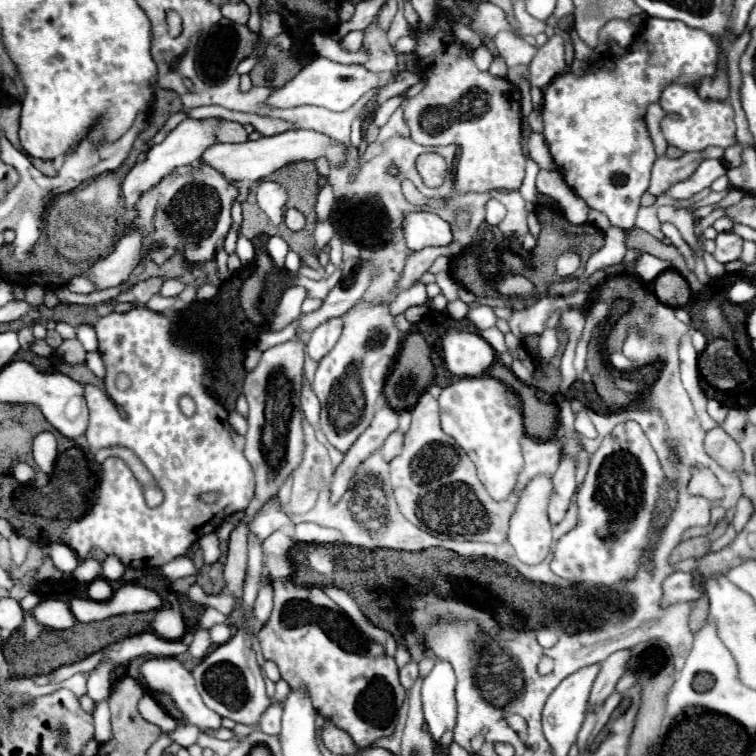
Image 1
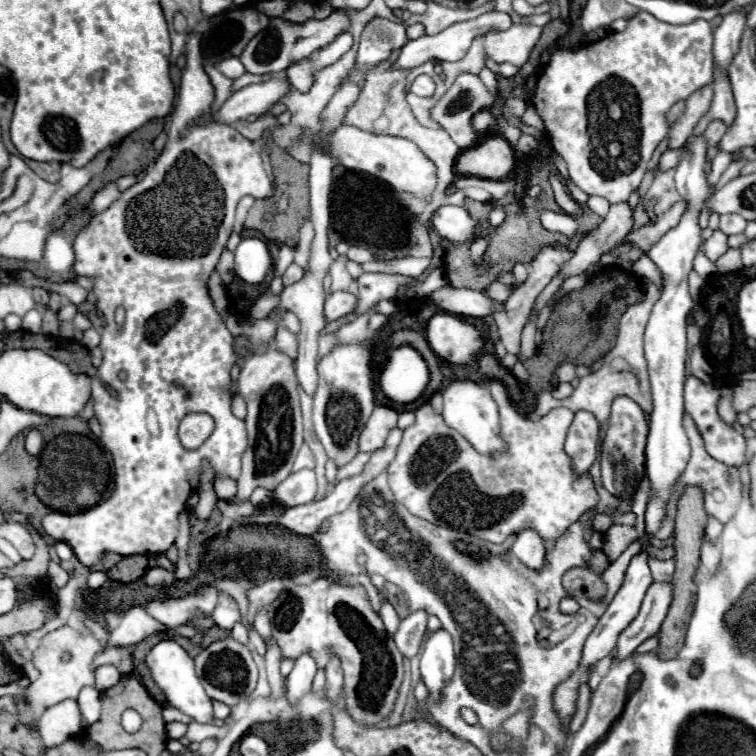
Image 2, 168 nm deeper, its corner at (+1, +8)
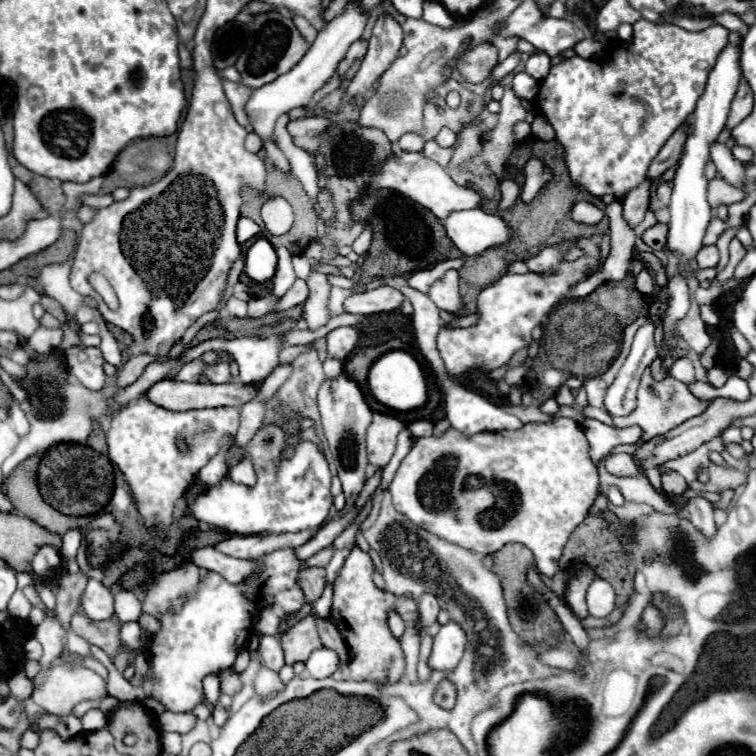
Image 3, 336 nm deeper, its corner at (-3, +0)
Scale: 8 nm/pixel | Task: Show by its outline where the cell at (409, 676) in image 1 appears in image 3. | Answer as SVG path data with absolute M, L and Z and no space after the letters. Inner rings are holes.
M423 594L419 600L419 630L425 630L427 626L431 626L433 622L437 622L437 614L439 614L439 604L435 600L433 594Z

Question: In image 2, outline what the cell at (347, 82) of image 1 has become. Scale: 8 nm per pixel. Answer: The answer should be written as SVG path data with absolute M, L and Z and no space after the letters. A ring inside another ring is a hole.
M497 10L485 12L485 14L481 14L481 16L475 18L475 20L457 22L457 24L445 28L445 30L439 32L439 34L421 36L421 38L417 38L417 40L407 42L407 44L403 46L403 50L401 50L399 60L395 62L395 68L415 68L415 66L425 64L427 60L451 60L451 62L453 62L453 60L461 60L461 58L467 54L467 50L469 50L473 38L483 36L483 34L489 34L489 32L493 32L493 30L501 32L501 30L507 30L509 26L511 26L511 16L505 14L505 12L497 12Z

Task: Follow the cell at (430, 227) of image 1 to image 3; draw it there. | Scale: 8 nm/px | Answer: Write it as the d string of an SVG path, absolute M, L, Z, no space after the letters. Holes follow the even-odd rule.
M479 208L451 212L441 224L465 256L477 256L491 246L503 244L511 236L511 230L501 216L485 214Z

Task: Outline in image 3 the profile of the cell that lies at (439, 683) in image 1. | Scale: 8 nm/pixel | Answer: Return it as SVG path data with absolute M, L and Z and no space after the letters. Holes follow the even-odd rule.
M447 622L445 626L441 626L439 634L433 638L433 650L427 660L429 668L439 672L453 672L463 656L465 642L467 636L455 622Z

